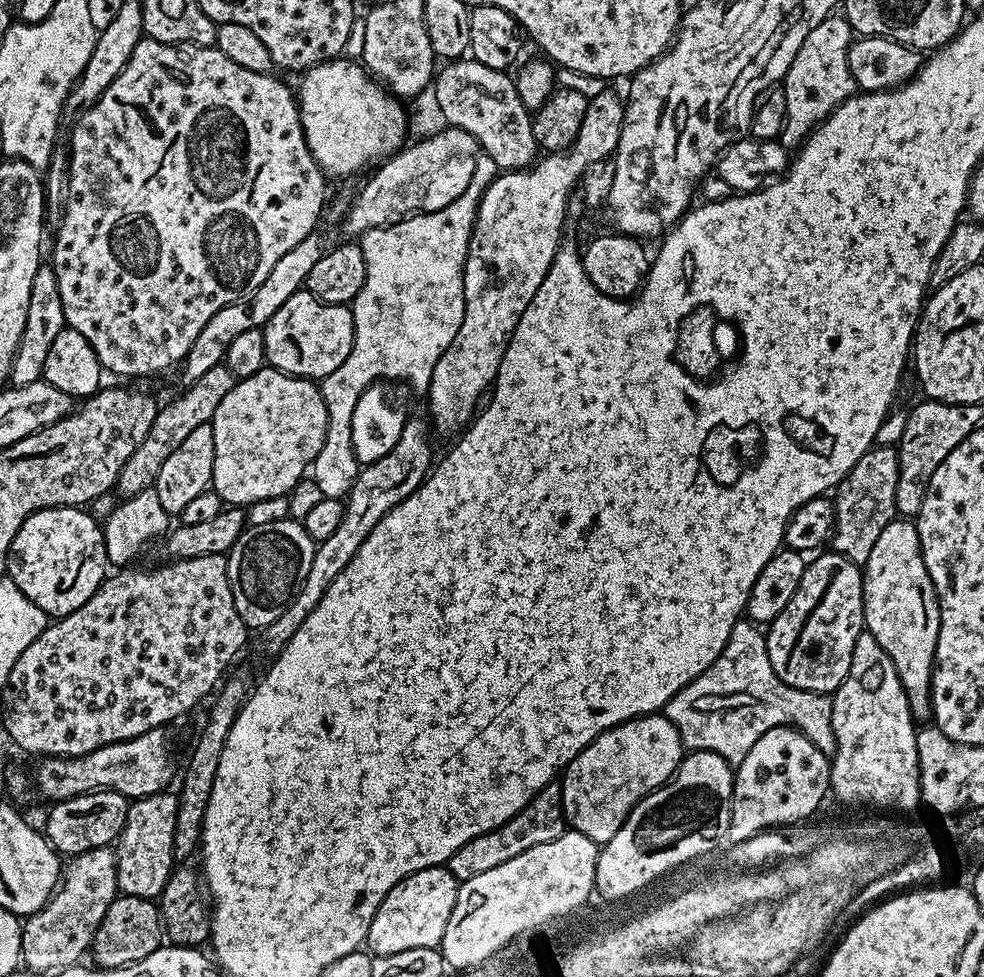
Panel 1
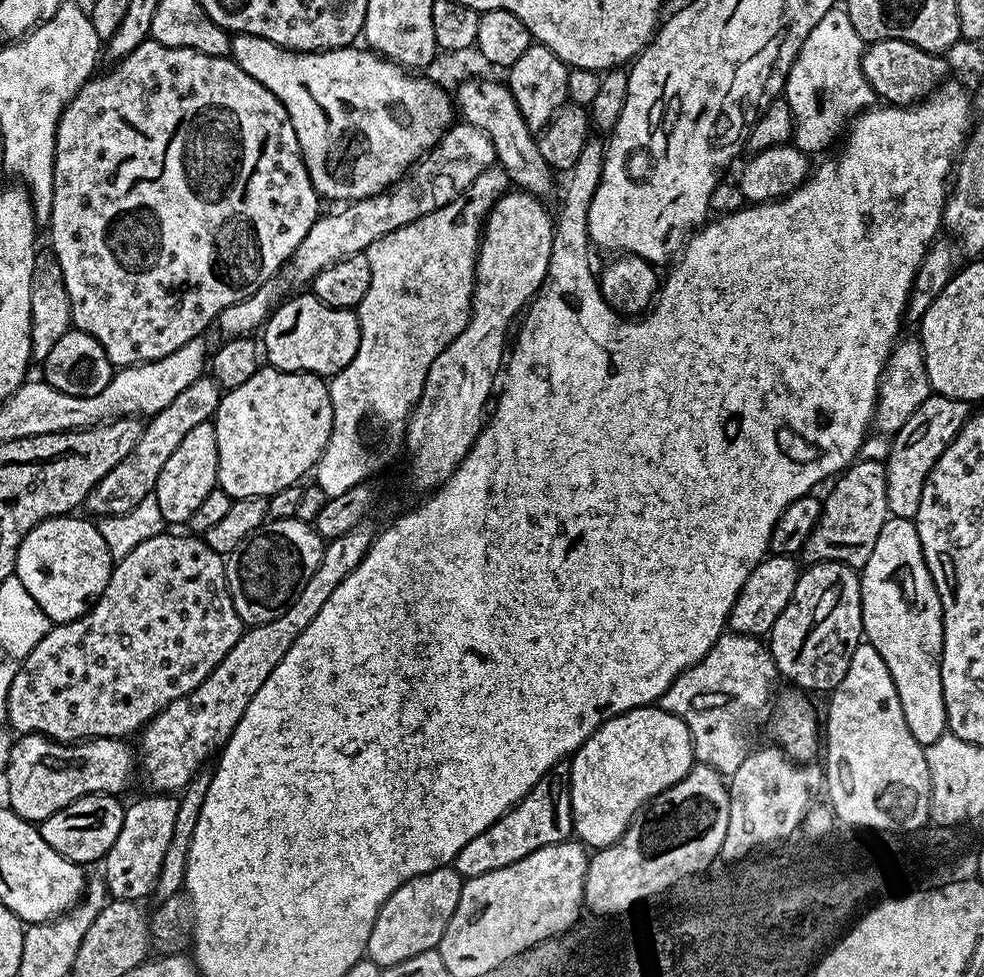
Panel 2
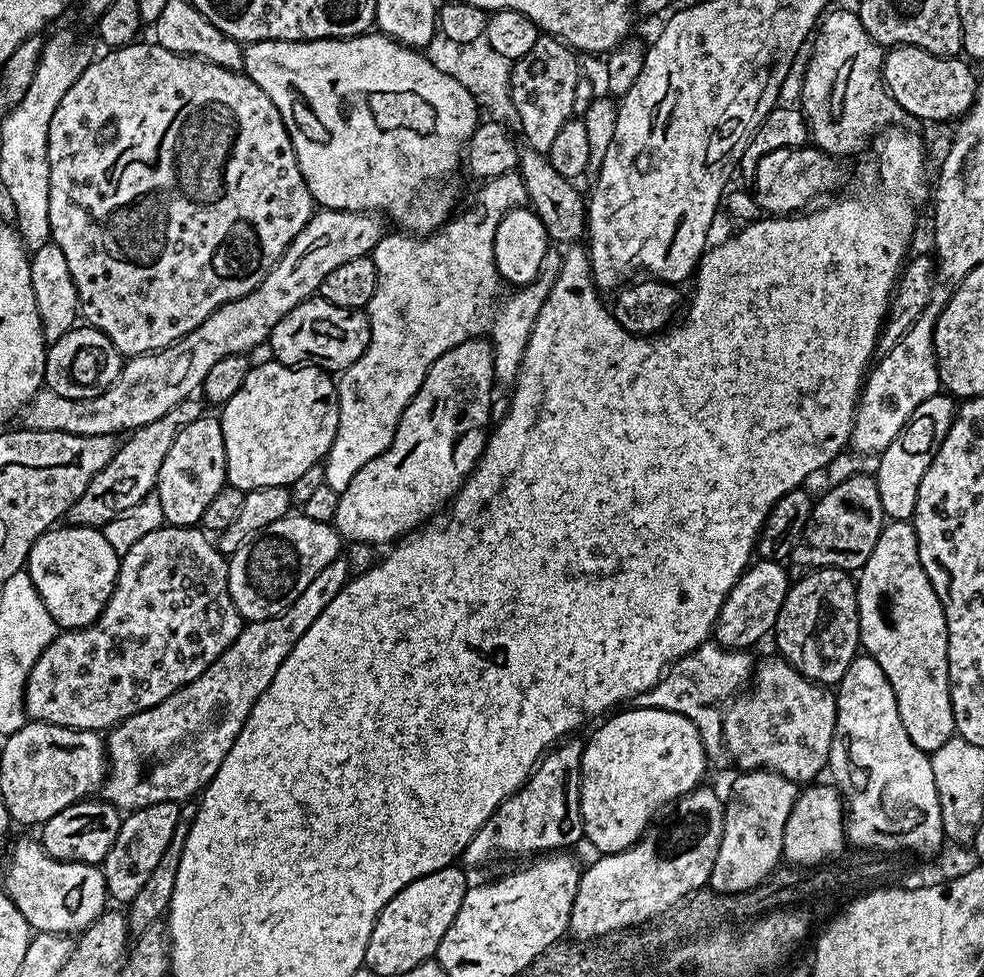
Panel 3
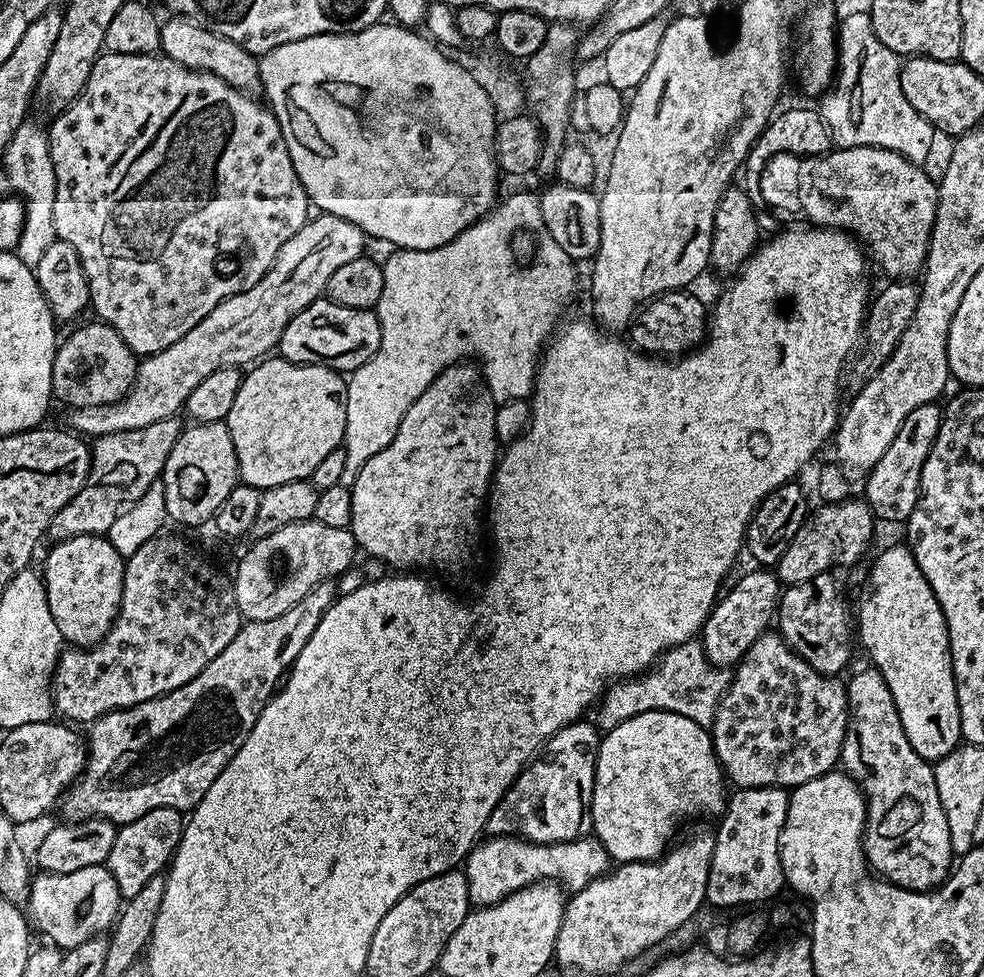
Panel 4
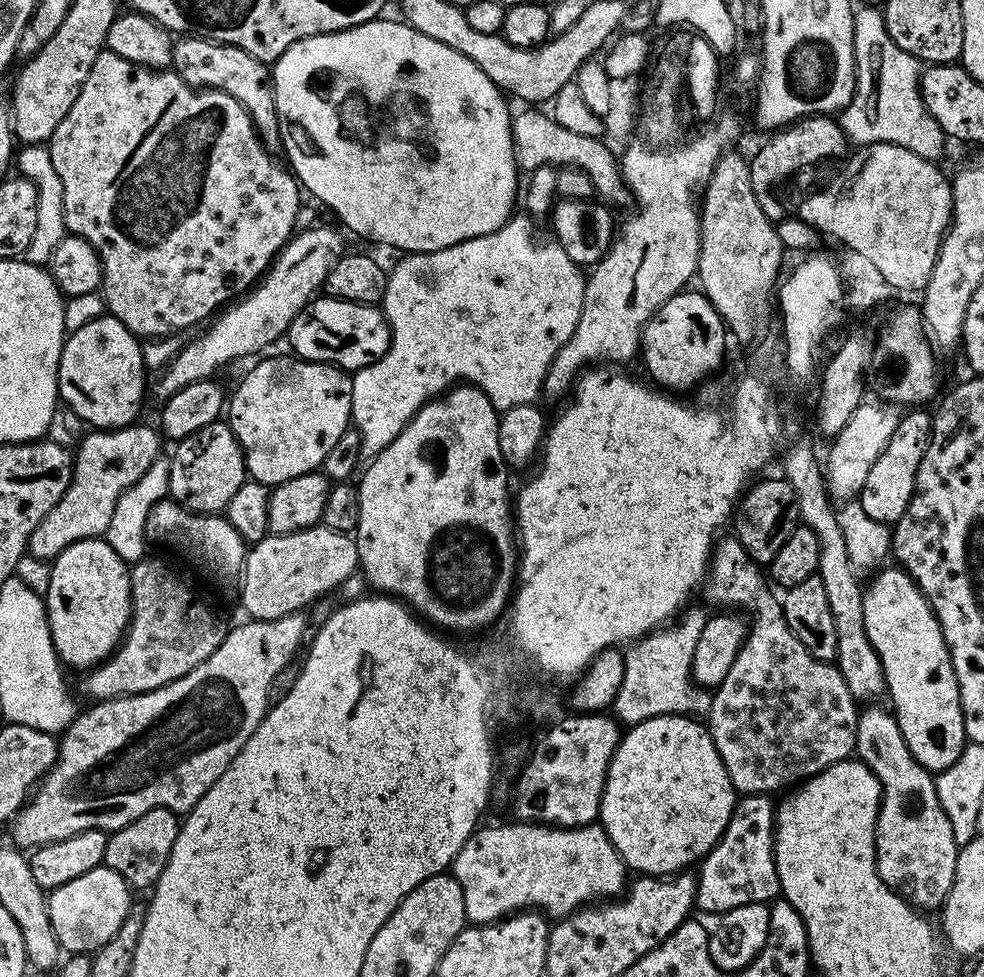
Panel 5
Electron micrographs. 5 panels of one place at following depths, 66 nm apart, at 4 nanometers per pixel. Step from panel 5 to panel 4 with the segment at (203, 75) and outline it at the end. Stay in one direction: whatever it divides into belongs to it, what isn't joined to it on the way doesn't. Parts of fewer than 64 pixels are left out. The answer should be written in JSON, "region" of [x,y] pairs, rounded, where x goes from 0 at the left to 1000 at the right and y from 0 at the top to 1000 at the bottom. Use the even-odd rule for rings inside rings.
{"region":[[[175,14],[172,15],[172,17],[172,20],[170,21],[168,19],[163,27],[163,53],[166,54],[166,56],[171,57],[177,63],[181,63],[185,68],[196,70],[199,74],[212,74],[213,76],[217,76],[222,80],[226,80],[226,84],[230,84],[235,90],[243,90],[245,92],[256,92],[252,90],[258,90],[258,92],[260,92],[264,90],[264,62],[261,60],[261,58],[257,57],[256,54],[251,53],[246,46],[244,46],[242,43],[238,43],[237,41],[230,40],[229,37],[217,35],[211,29],[207,29],[205,26],[200,25],[198,20],[191,19],[190,16],[181,16]]]}

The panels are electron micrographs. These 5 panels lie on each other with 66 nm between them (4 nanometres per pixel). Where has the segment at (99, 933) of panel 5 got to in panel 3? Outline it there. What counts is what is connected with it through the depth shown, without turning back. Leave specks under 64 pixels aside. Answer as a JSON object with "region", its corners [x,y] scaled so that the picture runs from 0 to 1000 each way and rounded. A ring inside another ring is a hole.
{"region":[[[40,859],[20,860],[12,868],[12,877],[8,880],[8,889],[4,893],[3,912],[18,927],[22,940],[26,940],[29,951],[37,954],[59,954],[62,956],[80,956],[87,953],[108,931],[111,924],[110,908],[106,894],[96,884],[72,884],[51,878],[45,872]]]}

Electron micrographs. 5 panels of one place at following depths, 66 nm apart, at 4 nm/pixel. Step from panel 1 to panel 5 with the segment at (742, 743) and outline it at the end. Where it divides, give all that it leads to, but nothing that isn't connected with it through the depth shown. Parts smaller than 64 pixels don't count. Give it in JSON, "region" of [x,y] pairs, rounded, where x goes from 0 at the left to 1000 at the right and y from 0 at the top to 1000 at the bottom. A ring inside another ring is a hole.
{"region":[[[702,622],[686,637],[672,641],[666,647],[637,660],[632,702],[628,702],[626,714],[620,722],[625,736],[631,742],[641,743],[657,739],[662,733],[711,735],[718,730],[724,721],[724,708],[703,697],[705,660],[709,657],[713,629],[711,631],[709,623]]]}

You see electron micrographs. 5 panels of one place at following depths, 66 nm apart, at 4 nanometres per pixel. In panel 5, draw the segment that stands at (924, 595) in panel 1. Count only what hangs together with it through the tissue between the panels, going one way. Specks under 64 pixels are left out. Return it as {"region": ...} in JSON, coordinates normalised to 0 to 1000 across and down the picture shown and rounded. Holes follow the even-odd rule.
{"region":[[[905,580],[899,585],[891,584],[886,599],[878,602],[880,649],[896,678],[900,708],[903,713],[907,711],[904,725],[917,747],[917,755],[921,755],[921,764],[925,764],[925,772],[944,790],[960,790],[970,784],[970,780],[974,780],[982,760],[974,694],[970,690],[965,665],[959,656],[955,638],[942,612],[918,581]]]}

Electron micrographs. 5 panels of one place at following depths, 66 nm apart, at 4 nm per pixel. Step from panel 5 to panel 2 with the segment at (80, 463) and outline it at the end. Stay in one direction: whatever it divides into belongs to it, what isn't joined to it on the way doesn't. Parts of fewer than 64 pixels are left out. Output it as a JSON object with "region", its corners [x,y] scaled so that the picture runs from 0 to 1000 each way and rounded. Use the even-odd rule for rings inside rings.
{"region":[[[208,383],[193,391],[193,395],[189,395],[189,399],[185,399],[185,403],[181,403],[181,407],[177,407],[177,411],[169,416],[169,420],[153,427],[145,435],[142,451],[136,456],[134,464],[124,469],[124,473],[120,473],[120,477],[116,477],[116,481],[112,481],[112,485],[108,485],[108,489],[104,489],[100,497],[96,497],[96,502],[91,502],[87,520],[95,524],[92,527],[101,530],[128,526],[136,522],[136,518],[140,518],[144,510],[155,507],[161,485],[165,485],[165,477],[169,477],[173,465],[177,465],[177,460],[185,453],[189,444],[193,444],[193,440],[197,440],[197,436],[218,427],[225,404],[224,393],[214,384]]]}

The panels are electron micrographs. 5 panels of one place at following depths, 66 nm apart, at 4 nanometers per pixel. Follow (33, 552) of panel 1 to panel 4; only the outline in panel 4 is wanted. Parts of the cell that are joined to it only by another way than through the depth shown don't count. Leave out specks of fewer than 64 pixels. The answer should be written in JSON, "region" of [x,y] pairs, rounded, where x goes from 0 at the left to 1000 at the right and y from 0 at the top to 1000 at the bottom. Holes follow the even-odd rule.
{"region":[[[76,549],[52,559],[54,561],[50,563],[49,570],[45,573],[45,581],[43,580],[51,628],[55,628],[55,637],[59,637],[59,645],[70,660],[82,665],[92,663],[105,655],[118,635],[126,599],[127,570],[122,569],[120,563],[116,563],[116,559],[106,549]]]}

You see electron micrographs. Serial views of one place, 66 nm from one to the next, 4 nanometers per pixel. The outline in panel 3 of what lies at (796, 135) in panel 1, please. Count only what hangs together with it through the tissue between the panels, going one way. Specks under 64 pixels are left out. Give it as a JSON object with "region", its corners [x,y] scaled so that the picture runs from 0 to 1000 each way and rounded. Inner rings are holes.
{"region":[[[854,8],[851,12],[845,12],[832,21],[827,44],[824,46],[825,58],[817,70],[817,83],[813,86],[811,106],[816,114],[817,122],[821,124],[824,146],[840,160],[859,162],[858,160],[868,159],[877,149],[878,143],[885,144],[891,137],[908,129],[918,128],[915,126],[921,123],[921,118],[898,86],[896,72],[899,50],[889,45],[884,35],[880,35],[869,11],[861,12],[860,9]]]}

